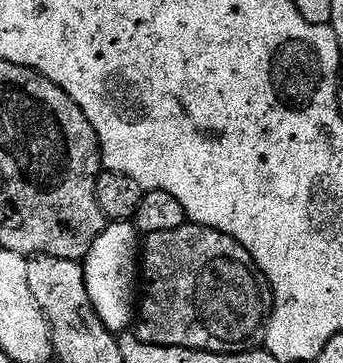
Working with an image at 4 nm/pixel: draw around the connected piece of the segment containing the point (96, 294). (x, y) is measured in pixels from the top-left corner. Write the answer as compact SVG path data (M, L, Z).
M111 222L82 259L83 279L96 316L113 332L123 332L137 318L137 275L141 270L141 235L131 222Z

